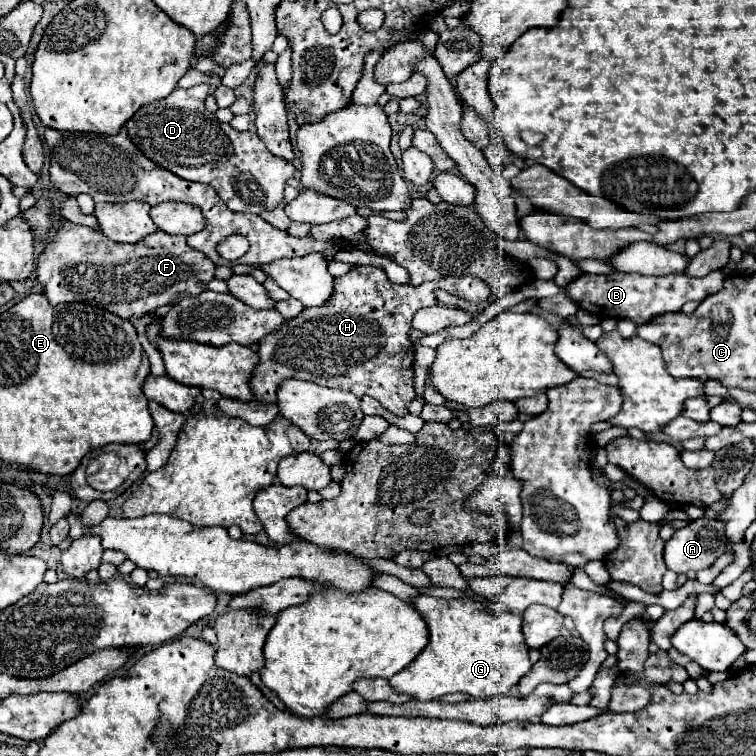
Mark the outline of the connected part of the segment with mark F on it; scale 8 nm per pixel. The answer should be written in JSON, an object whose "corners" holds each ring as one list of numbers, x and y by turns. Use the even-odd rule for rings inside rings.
{"corners":[[62,220,56,226,56,232,46,242,42,254,38,256,38,268,36,268,36,280,44,290,44,296,52,306,62,302,92,302,124,320,140,318,156,310,156,306,176,304,184,296,196,296,206,290,206,284,214,278,214,262,208,260,202,252,190,248,186,244,184,236,170,236,164,232,150,234,148,238,142,238,134,244,118,244,108,240,102,232,72,224,68,220]]}

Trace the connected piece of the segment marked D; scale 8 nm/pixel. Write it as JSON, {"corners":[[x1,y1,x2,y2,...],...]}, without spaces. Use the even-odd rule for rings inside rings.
{"corners":[[206,84,188,90,176,88,168,98,142,106,126,122,128,136,154,164,184,180,212,184,230,210,252,214,274,210,284,198,284,186,294,176,294,166,270,154,256,132,238,132,230,124,220,124,204,108,208,90]]}

